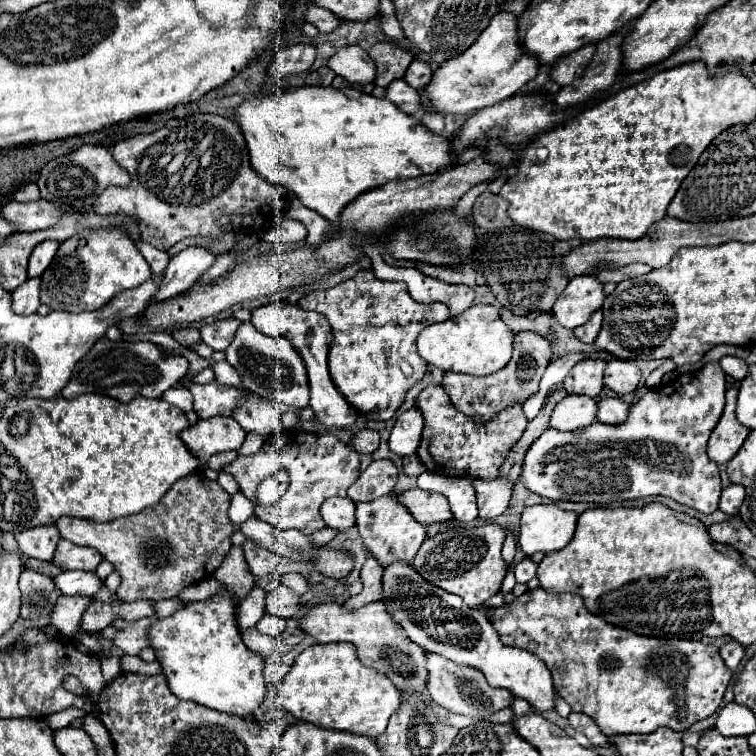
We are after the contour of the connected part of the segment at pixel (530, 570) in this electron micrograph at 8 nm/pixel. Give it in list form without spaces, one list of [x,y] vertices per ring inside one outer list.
[[[525,557],[521,563],[517,563],[517,565],[513,567],[513,571],[515,571],[515,577],[517,577],[519,583],[527,583],[529,579],[535,577],[537,563],[535,563],[531,557]]]

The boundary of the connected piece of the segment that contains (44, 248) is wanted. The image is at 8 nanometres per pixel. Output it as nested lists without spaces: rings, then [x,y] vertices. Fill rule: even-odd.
[[[59,241],[39,243],[29,257],[29,277],[39,277],[49,267],[49,263],[53,261],[57,249],[59,249]]]

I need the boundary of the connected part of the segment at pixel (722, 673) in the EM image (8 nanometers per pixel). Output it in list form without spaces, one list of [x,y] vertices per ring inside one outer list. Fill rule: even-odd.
[[[537,587],[503,607],[493,607],[487,617],[499,633],[501,643],[525,649],[543,659],[553,673],[559,697],[563,697],[575,713],[591,717],[605,735],[649,735],[659,727],[687,731],[693,723],[715,713],[731,681],[731,671],[709,645],[689,639],[653,639],[625,631],[589,613],[583,599],[575,593],[549,595]]]

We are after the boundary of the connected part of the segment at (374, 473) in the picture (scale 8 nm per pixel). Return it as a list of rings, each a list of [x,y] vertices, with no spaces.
[[[391,459],[373,461],[359,479],[349,487],[349,499],[353,501],[371,501],[383,495],[389,495],[397,483],[397,467]]]

